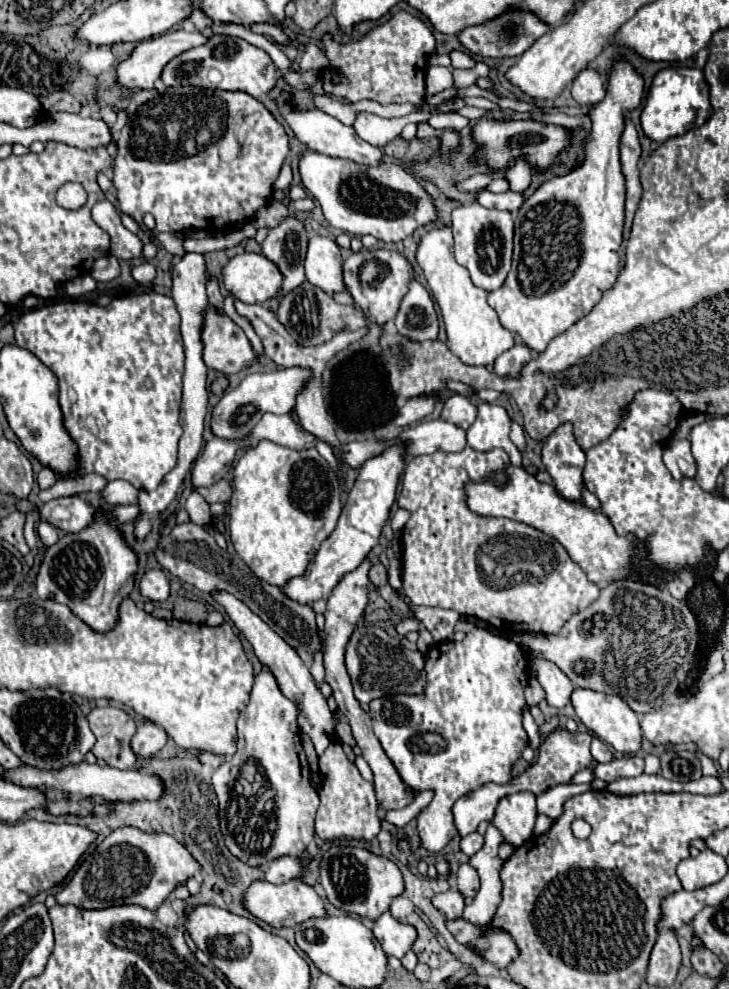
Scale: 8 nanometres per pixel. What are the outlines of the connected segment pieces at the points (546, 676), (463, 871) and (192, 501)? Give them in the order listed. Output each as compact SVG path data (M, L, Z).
M538 660L536 670L538 670L536 680L540 682L540 686L546 692L546 702L558 710L568 706L570 704L570 692L574 690L568 676L556 664L550 664L548 660Z
M460 864L456 872L456 886L464 896L476 896L480 888L480 878L478 872L470 864Z
M190 494L184 508L190 514L190 520L202 528L208 528L212 522L212 514L210 514L210 506L208 502L200 496L200 494Z

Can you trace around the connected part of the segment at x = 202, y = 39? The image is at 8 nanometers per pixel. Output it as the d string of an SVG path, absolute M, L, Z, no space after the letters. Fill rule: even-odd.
M172 30L172 32L166 32L162 36L154 36L150 40L144 40L144 42L140 42L134 48L134 52L132 52L132 56L128 60L124 60L124 62L118 64L118 82L122 86L126 86L126 88L154 88L154 80L160 78L164 66L172 58L176 58L178 54L182 54L182 52L186 52L190 48L202 46L206 42L208 42L208 36L204 36L200 32L188 34L184 30Z

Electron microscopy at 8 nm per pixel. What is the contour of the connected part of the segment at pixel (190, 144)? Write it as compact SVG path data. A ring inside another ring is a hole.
M174 86L174 88L166 88L164 92L158 90L138 90L132 96L132 104L128 106L128 122L120 132L120 140L118 140L118 156L114 160L114 188L116 188L116 196L118 196L118 208L132 216L140 226L142 226L142 216L146 212L150 212L156 220L156 230L158 232L182 232L186 228L202 228L208 232L220 230L228 224L234 222L248 222L256 210L264 204L270 202L272 198L272 184L278 178L278 172L282 168L282 162L288 156L288 136L282 128L282 124L268 112L268 108L258 102L256 98L252 98L246 92L228 92L228 90L206 90L206 88L196 88L196 86ZM232 148L234 156L232 160L222 158L224 150Z

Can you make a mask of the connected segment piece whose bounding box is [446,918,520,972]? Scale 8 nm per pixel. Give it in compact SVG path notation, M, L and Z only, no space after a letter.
M464 918L446 920L446 928L460 944L464 946L472 944L474 950L480 952L482 960L494 964L500 972L506 972L508 966L520 956L514 938L506 930L490 928L488 924L484 926L470 924Z

